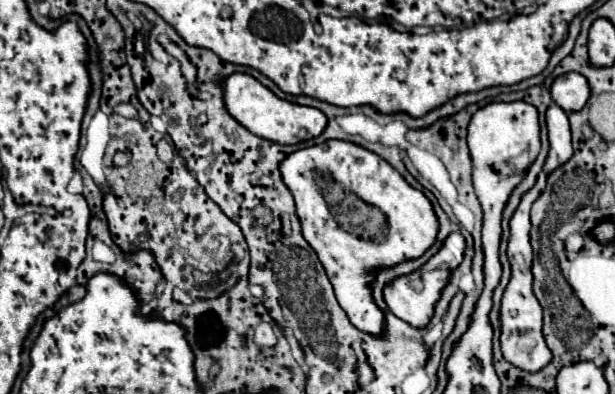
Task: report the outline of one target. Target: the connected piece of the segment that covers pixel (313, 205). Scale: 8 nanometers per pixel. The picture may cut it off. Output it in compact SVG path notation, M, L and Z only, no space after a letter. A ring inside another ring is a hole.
M332 139L324 145L294 151L282 161L280 171L298 205L296 215L302 225L302 235L318 253L318 259L334 285L340 307L346 311L354 327L374 337L382 337L386 317L384 311L374 303L370 285L376 279L376 271L418 259L436 243L438 217L430 199L422 191L410 187L388 161L348 141ZM322 177L352 177L350 191L354 191L362 201L376 205L388 217L388 237L384 237L384 241L360 241L358 237L352 237L340 229L340 225L336 225L334 217L328 213L328 203L322 197L322 185L318 183Z

